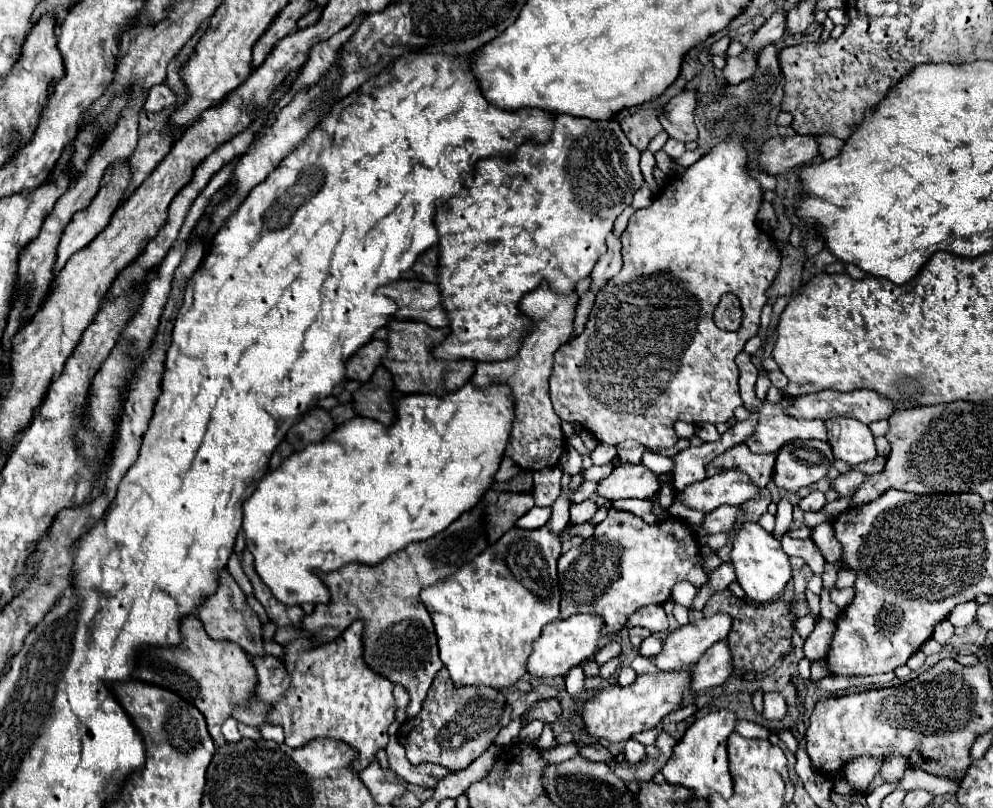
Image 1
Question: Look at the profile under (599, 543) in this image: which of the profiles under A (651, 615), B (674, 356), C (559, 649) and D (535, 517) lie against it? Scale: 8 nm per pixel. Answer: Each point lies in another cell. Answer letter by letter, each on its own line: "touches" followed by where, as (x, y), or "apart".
A: touches (638, 609)
B: apart
C: touches (590, 612)
D: apart

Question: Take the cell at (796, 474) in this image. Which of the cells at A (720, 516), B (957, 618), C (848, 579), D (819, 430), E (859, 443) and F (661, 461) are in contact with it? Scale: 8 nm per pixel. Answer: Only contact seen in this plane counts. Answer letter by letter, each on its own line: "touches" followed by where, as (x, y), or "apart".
A: apart
B: apart
C: apart
D: touches (801, 438)
E: touches (831, 449)
F: apart

